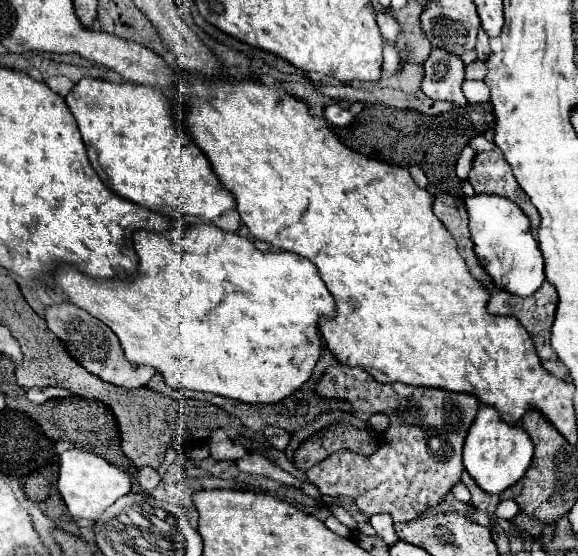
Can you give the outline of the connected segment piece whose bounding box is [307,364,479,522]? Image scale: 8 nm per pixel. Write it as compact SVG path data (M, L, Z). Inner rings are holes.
M333 364L325 370L319 382L315 382L313 392L327 400L345 400L351 404L351 414L359 420L369 420L373 414L385 414L389 418L389 426L383 432L383 444L369 456L361 456L357 453L343 450L333 453L323 462L315 464L307 478L313 482L323 496L329 498L353 498L357 508L367 516L375 514L389 514L393 522L411 522L419 514L423 514L429 508L439 506L445 496L451 492L451 488L461 480L463 462L461 462L461 450L467 436L469 426L475 420L475 414L479 410L479 400L471 394L455 394L447 390L437 388L411 388L407 384L379 384L369 372L363 368L349 368L341 364Z

